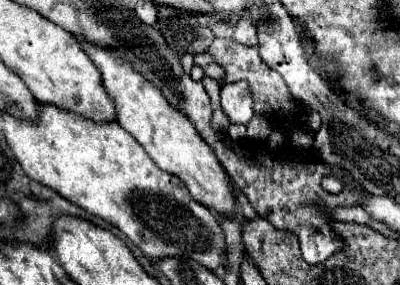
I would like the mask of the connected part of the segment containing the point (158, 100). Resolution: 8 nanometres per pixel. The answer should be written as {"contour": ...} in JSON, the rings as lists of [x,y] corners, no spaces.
{"contour":[[[76,35],[72,37],[80,43],[84,53],[98,67],[102,75],[102,85],[114,103],[116,121],[146,149],[146,153],[160,169],[180,177],[186,183],[190,195],[198,203],[204,203],[206,207],[212,207],[218,213],[230,215],[234,211],[234,199],[232,199],[232,189],[224,175],[224,167],[216,159],[214,151],[196,133],[188,117],[184,117],[184,113],[180,113],[176,107],[168,105],[162,91],[152,87],[152,83],[146,81],[144,75],[136,73],[136,69],[132,69],[128,61],[124,61],[118,49],[94,47],[90,41],[84,43],[84,37],[76,37]]]}

